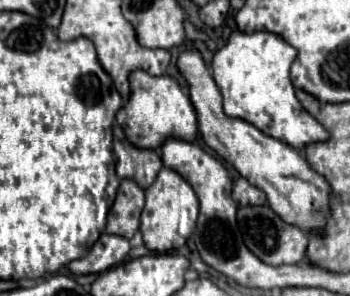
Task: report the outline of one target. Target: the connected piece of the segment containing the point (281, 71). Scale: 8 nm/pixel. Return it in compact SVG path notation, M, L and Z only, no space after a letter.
M232 33L228 43L212 59L212 75L222 93L226 115L244 119L294 149L304 149L310 143L328 141L330 135L296 99L290 81L290 65L294 57L296 49L274 33Z

